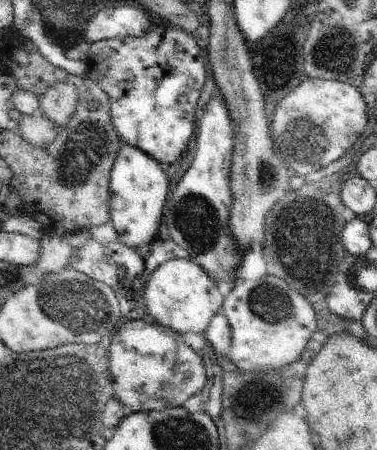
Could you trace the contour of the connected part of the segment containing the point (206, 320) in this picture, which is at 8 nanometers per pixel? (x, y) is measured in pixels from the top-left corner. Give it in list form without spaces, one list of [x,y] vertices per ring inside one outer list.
[[[186,257],[167,261],[154,270],[146,284],[143,301],[156,324],[172,328],[179,334],[201,334],[206,332],[211,319],[222,310],[224,297],[213,279]]]

